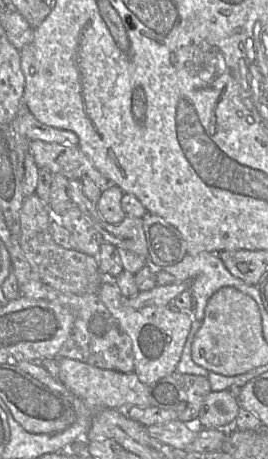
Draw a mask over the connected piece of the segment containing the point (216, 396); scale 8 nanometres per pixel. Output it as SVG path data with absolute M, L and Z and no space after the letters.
M229 389L211 391L204 399L198 419L204 429L224 429L234 423L238 411L239 400Z

